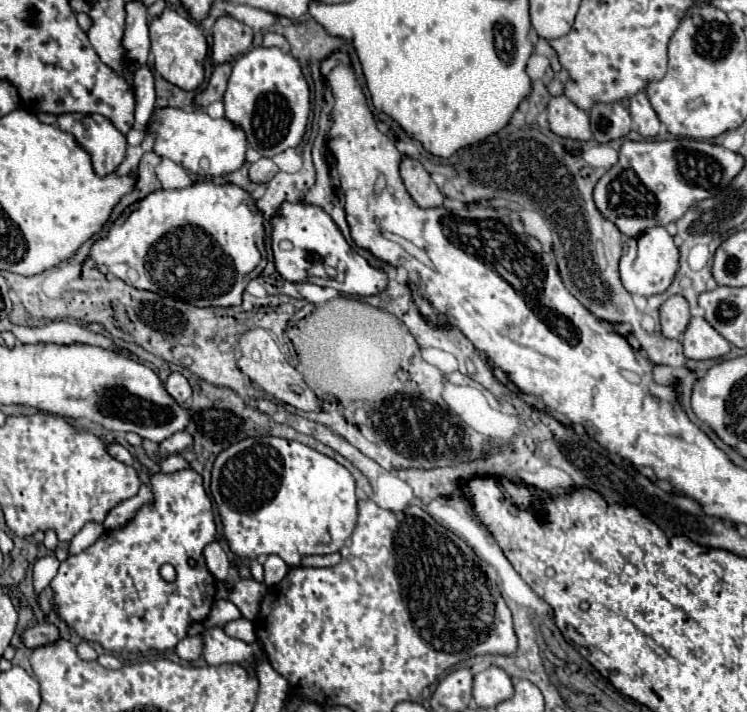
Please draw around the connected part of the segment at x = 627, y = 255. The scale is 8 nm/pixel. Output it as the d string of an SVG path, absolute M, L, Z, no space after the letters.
M651 227L645 229L639 237L627 239L627 251L619 259L619 277L623 287L633 295L657 295L663 293L677 271L679 261L679 249L673 243L673 237L665 231L665 227Z

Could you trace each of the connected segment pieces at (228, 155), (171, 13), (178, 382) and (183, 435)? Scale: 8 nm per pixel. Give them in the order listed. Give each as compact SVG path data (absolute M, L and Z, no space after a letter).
M159 107L153 111L147 123L147 133L151 131L155 133L153 151L159 157L167 157L177 165L185 167L189 173L219 177L239 169L245 163L245 133L227 119L211 119L201 109L183 111L175 107Z
M165 7L159 17L153 17L149 23L151 31L151 51L155 55L157 73L169 83L193 91L203 83L203 61L207 59L207 41L203 31L183 13L173 7Z
M173 371L173 373L169 375L169 379L165 381L165 387L167 387L169 395L173 395L173 397L177 399L177 403L181 403L181 405L185 405L187 399L191 397L191 393L193 393L187 377L183 377L183 375L177 373L177 371Z
M179 431L175 435L171 435L169 439L165 439L161 445L159 445L159 451L161 455L173 455L173 453L181 453L185 449L191 449L193 447L193 437L187 433L187 431Z

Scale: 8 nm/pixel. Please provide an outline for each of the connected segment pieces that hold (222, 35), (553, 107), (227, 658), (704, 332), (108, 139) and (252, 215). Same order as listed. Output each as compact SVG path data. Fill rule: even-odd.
M219 17L213 25L213 47L211 47L213 65L233 63L239 55L249 51L251 41L253 41L251 27L239 23L233 17Z
M565 95L549 99L547 119L549 119L549 129L559 137L567 137L575 141L591 139L589 115L579 107L575 107Z
M205 629L205 649L203 649L203 659L207 665L223 665L223 663L245 663L251 659L263 659L267 661L267 655L263 653L263 647L259 641L245 643L239 639L233 639L225 635L223 629Z
M693 317L689 321L683 347L689 359L715 359L731 351L731 343L723 339L703 317Z
M67 113L57 119L59 129L71 133L79 147L83 147L93 163L99 177L113 173L125 159L127 139L111 125L103 115L81 115Z
M195 183L195 185L189 185L185 189L173 189L173 191L165 191L165 189L159 189L155 193L149 193L143 201L137 201L135 203L135 209L123 219L117 217L107 233L107 237L103 239L97 239L91 243L91 251L89 251L89 259L95 261L95 267L101 271L101 273L111 273L119 279L123 279L125 283L137 287L137 289L147 289L147 291L153 291L161 297L175 297L179 301L187 301L191 305L197 305L197 307L231 307L231 305L241 305L241 295L247 287L247 283L251 279L255 279L257 275L261 275L267 259L265 259L265 245L263 245L263 215L259 213L259 209L255 207L255 199L243 191L241 187L237 185L215 185L215 183Z

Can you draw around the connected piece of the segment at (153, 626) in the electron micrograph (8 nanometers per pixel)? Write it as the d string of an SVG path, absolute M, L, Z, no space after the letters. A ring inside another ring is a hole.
M183 469L171 475L159 473L151 477L149 485L155 495L151 505L141 507L135 519L125 527L105 531L91 547L79 555L69 555L51 581L51 589L55 591L53 605L57 605L59 617L71 629L75 629L79 637L91 643L99 643L105 651L111 653L173 649L187 635L187 627L191 623L203 621L209 615L217 593L215 577L207 571L203 561L203 547L215 539L215 521L211 499L203 489L201 475L191 469ZM189 559L193 559L195 565L189 565ZM163 563L171 563L175 567L177 579L173 583L161 579L159 567Z

